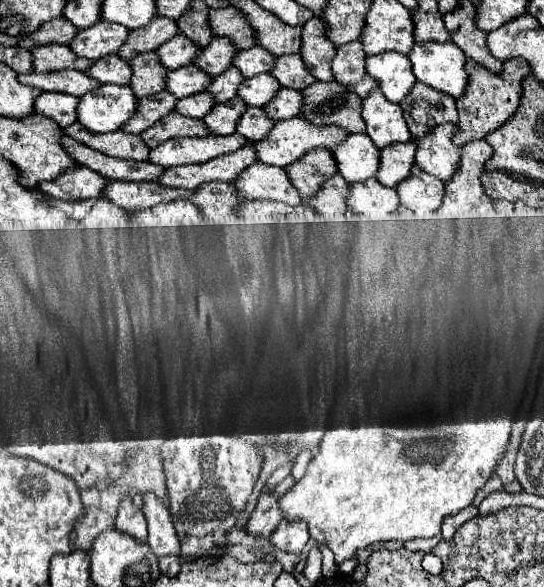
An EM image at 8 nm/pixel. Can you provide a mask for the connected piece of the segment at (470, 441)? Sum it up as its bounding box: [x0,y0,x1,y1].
[280,423,512,565]

